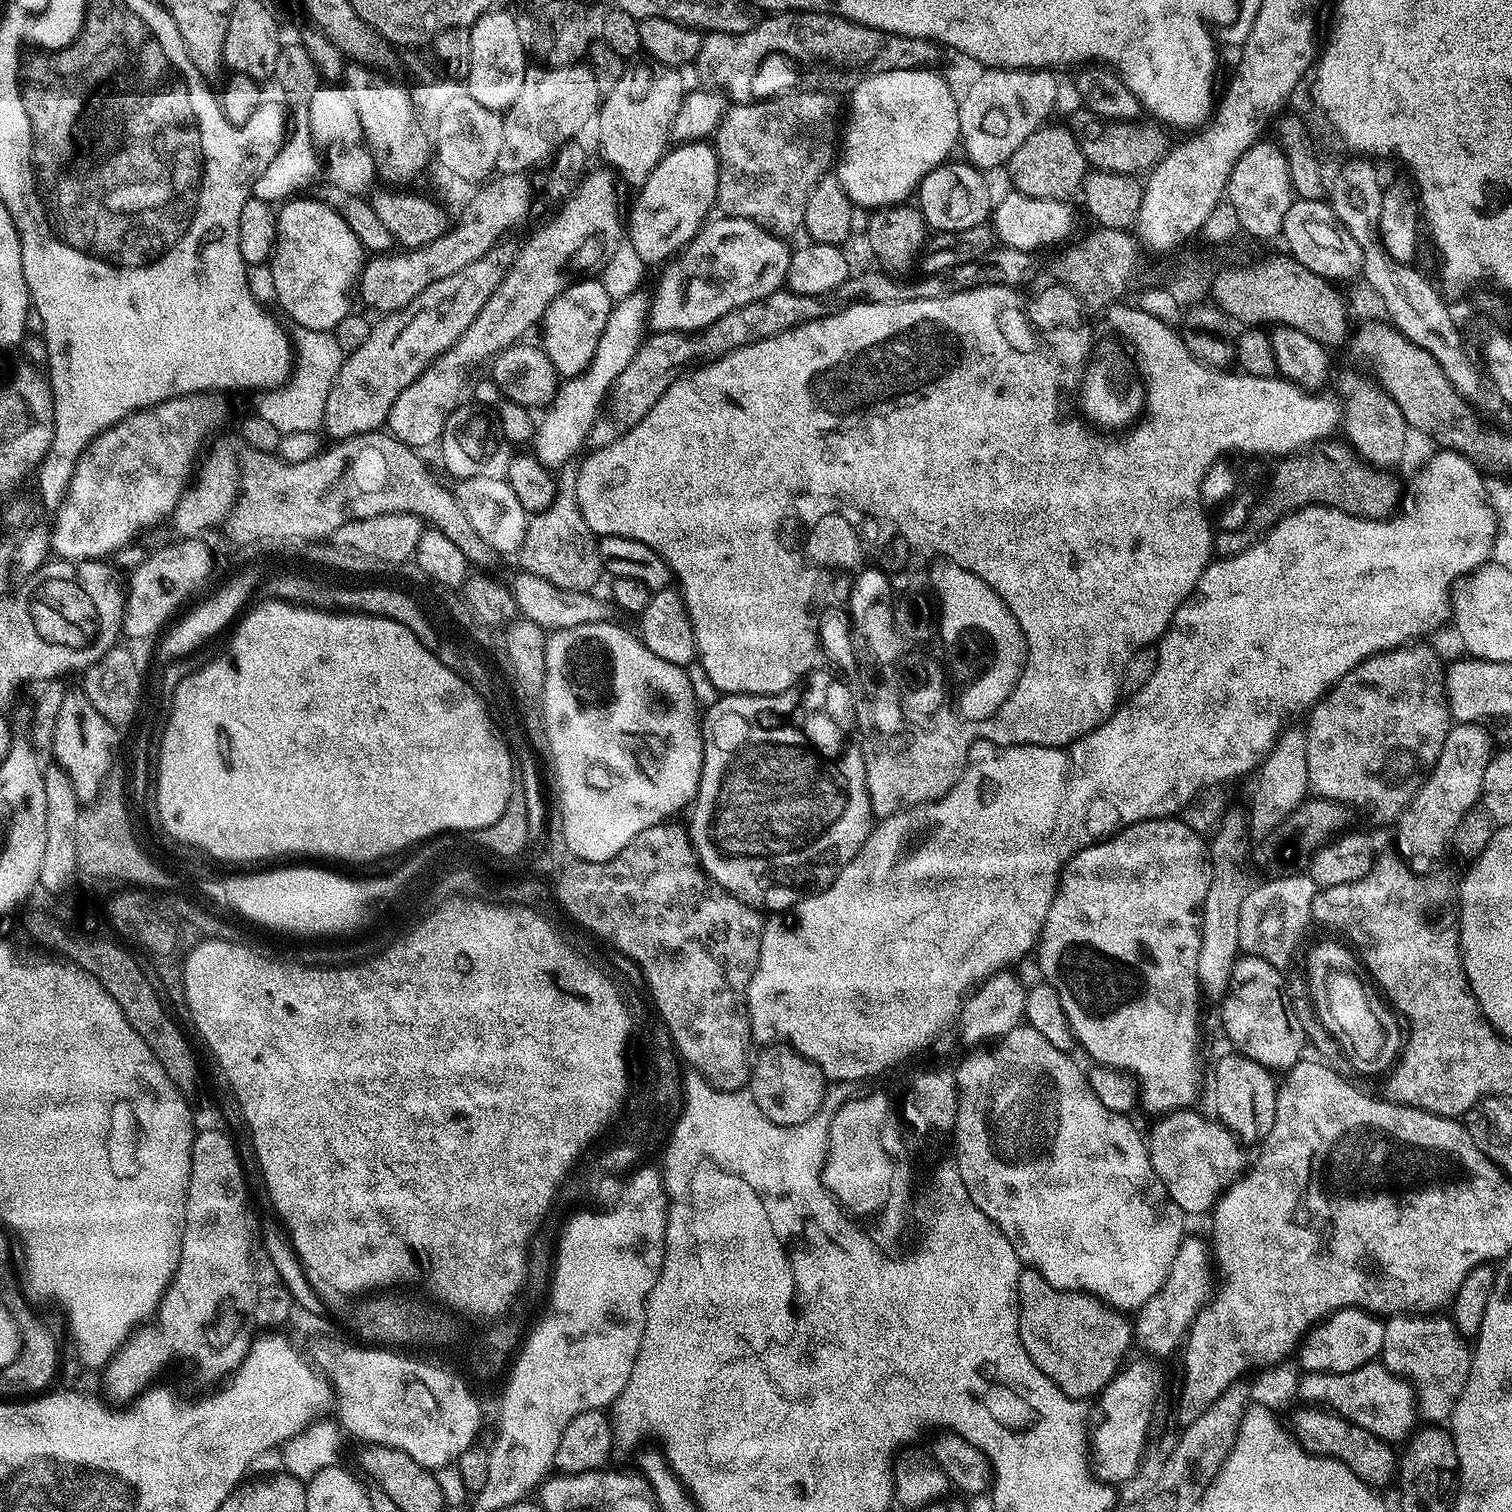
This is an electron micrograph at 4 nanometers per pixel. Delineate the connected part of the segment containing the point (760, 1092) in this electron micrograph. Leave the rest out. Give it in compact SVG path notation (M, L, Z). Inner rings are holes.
M788 1050L785 1053L781 1060L757 1059L750 1077L750 1091L758 1102L762 1114L770 1118L772 1125L781 1128L798 1126L814 1118L814 1114L818 1114L818 1110L826 1104L824 1100L826 1077L819 1066L812 1060L805 1060L797 1052Z

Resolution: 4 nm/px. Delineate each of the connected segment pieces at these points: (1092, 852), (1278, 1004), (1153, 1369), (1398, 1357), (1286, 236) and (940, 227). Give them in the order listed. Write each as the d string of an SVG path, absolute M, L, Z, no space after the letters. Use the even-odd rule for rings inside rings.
M1161 818L1159 820L1143 820L1137 824L1132 824L1128 828L1123 828L1121 832L1116 832L1108 837L1107 840L1099 840L1097 844L1091 844L1086 850L1082 850L1078 854L1074 854L1074 858L1070 858L1070 862L1062 870L1060 875L1060 885L1054 894L1054 902L1050 902L1050 914L1046 914L1046 922L1040 931L1038 941L1038 952L1040 950L1040 972L1043 979L1050 986L1054 986L1054 990L1060 999L1062 1010L1066 1014L1066 1018L1072 1027L1072 1033L1076 1036L1077 1045L1086 1055L1092 1059L1091 1063L1096 1066L1106 1068L1115 1068L1117 1072L1127 1074L1138 1085L1138 1104L1139 1107L1144 1107L1148 1112L1158 1112L1157 1114L1169 1114L1181 1110L1188 1110L1193 1107L1192 1104L1196 1100L1196 1095L1200 1092L1200 996L1202 997L1202 987L1198 976L1198 952L1202 946L1202 938L1200 937L1200 913L1204 906L1206 898L1206 890L1210 890L1210 882L1212 881L1212 858L1210 855L1209 845L1206 843L1205 837L1201 833L1196 832L1180 818Z
M1241 955L1228 979L1228 990L1222 997L1224 1005L1220 1008L1220 1024L1231 1047L1269 1070L1294 1067L1306 1049L1305 1034L1291 1009L1284 975L1260 956Z
M1129 1359L1098 1397L1100 1421L1090 1428L1090 1468L1097 1481L1111 1486L1120 1486L1123 1480L1130 1479L1144 1456L1152 1411L1160 1396L1160 1368L1155 1359L1146 1359L1150 1360Z
M1392 1314L1384 1320L1384 1337L1379 1359L1384 1367L1396 1376L1403 1376L1416 1393L1416 1405L1421 1417L1429 1425L1440 1426L1451 1421L1452 1411L1466 1386L1466 1378L1472 1365L1472 1348L1469 1341L1461 1336L1460 1331L1447 1315L1444 1314Z
M1293 199L1290 210L1282 222L1282 241L1288 247L1287 255L1297 260L1306 270L1318 274L1329 282L1352 280L1363 270L1362 247L1335 216L1331 203L1324 200Z
M945 162L926 174L918 189L920 213L933 233L970 230L970 226L985 223L994 208L994 195L984 181L985 173L967 162L952 163Z

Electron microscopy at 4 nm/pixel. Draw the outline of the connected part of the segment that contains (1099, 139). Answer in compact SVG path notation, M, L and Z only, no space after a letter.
M1081 110L1070 121L1070 127L1089 165L1093 169L1109 174L1116 173L1135 178L1140 176L1139 172L1147 174L1164 161L1170 151L1169 129L1148 118L1105 120L1103 116L1095 116L1093 112Z

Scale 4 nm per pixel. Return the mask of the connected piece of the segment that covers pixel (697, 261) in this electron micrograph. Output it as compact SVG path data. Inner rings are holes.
M727 214L719 217L721 220L715 220L715 218L709 219L701 228L698 235L695 236L689 243L687 248L679 255L679 258L675 261L676 265L665 274L660 280L660 286L654 297L650 302L650 324L657 332L697 332L699 328L705 328L710 326L718 318L722 318L722 314L730 314L730 310L738 310L742 306L747 304L753 304L759 300L764 300L770 294L781 291L785 287L788 279L788 267L790 266L790 258L792 252L790 248L787 248L785 241L779 236L773 236L772 233L767 232L765 228L760 228L752 220L746 218L738 218L737 216L730 216Z

